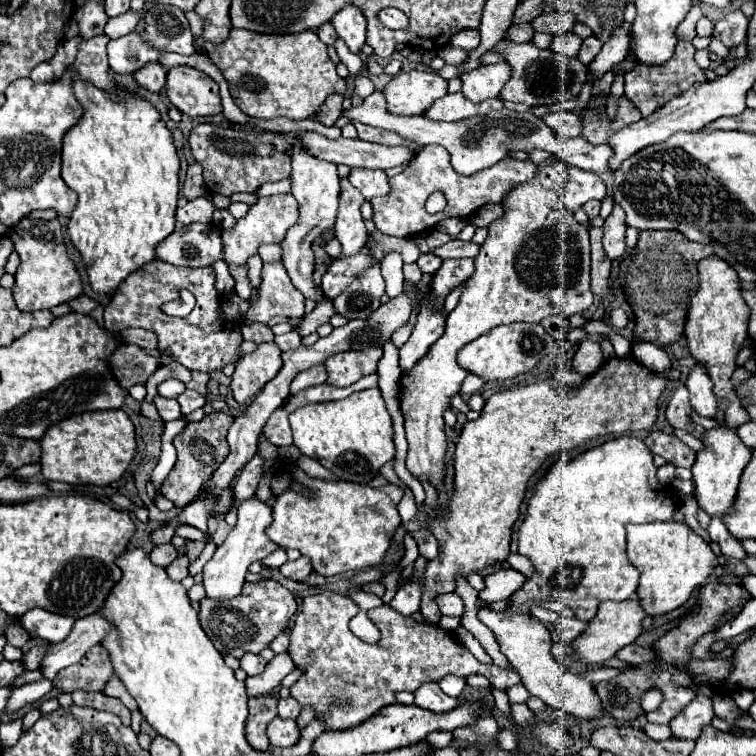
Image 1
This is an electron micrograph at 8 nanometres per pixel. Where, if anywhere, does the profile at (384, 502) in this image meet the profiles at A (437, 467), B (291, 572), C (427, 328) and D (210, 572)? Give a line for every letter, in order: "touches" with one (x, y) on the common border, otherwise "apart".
A: apart
B: touches (309, 561)
C: apart
D: touches (267, 533)

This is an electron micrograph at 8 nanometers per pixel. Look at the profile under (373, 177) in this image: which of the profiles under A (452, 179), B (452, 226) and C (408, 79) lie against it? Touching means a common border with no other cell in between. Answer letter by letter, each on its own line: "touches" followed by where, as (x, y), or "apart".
A: touches (385, 195)
B: apart
C: apart

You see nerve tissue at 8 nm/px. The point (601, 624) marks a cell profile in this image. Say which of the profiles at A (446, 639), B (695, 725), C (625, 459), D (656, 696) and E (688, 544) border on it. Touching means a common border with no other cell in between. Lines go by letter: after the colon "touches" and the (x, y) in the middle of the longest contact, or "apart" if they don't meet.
A: apart
B: apart
C: touches (608, 600)
D: apart
E: touches (640, 605)

